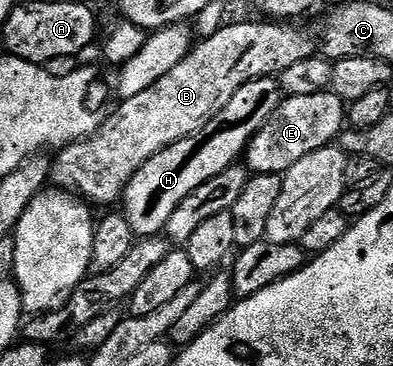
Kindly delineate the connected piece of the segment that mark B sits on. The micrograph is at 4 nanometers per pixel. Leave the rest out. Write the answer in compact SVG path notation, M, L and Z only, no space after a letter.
M246 21L243 25L223 24L216 35L201 38L191 48L190 54L164 79L156 79L148 91L140 91L140 95L132 95L121 102L122 106L111 115L110 118L103 120L93 137L83 137L80 141L75 141L72 145L67 145L57 150L50 166L50 181L57 188L75 194L91 206L110 205L121 202L122 192L128 187L132 175L152 159L160 151L172 147L172 143L180 143L180 139L188 139L188 135L196 135L224 107L228 107L228 102L244 83L252 83L261 77L277 78L292 63L300 63L300 59L308 59L315 56L316 41L309 37L302 29L297 29L294 23L262 23L266 25L253 25Z

